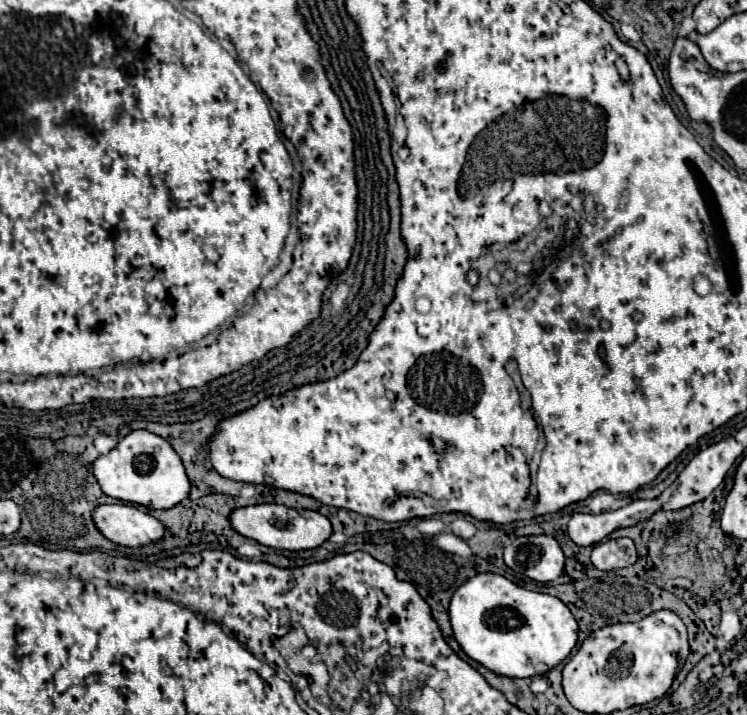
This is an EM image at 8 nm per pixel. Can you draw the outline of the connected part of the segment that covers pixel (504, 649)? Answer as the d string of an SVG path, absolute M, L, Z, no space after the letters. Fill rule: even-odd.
M478 573L476 577L462 583L456 589L456 593L452 595L448 613L450 613L454 637L460 643L462 651L470 659L484 665L486 669L490 669L498 675L506 675L506 677L544 675L546 671L556 667L560 661L564 661L578 641L576 619L572 617L570 609L558 597L524 589L498 573ZM484 613L498 613L498 631L490 631L484 625Z

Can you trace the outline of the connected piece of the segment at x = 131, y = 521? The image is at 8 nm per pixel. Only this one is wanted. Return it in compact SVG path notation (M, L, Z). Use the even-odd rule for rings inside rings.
M98 505L92 521L108 541L124 547L142 547L164 535L164 525L134 505Z

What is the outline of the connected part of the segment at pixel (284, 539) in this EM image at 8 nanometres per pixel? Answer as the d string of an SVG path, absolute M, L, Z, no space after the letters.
M262 503L262 505L234 509L230 513L230 525L236 533L240 533L248 539L254 539L260 545L274 547L274 549L288 549L288 551L320 547L332 533L332 525L330 525L328 517L320 515L318 511L292 509L292 507L284 507L284 505L274 505L274 503Z

